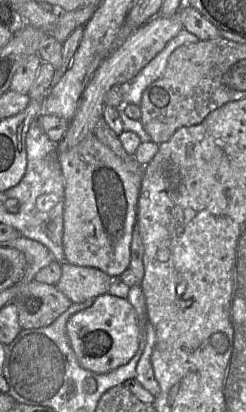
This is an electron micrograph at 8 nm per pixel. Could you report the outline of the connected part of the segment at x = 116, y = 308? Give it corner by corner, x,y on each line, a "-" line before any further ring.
108,293
96,297
91,307
74,314
66,330
79,364
97,374
106,374
127,364
139,347
139,324
134,308
126,298

